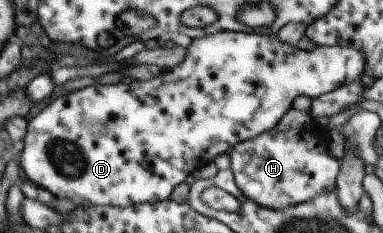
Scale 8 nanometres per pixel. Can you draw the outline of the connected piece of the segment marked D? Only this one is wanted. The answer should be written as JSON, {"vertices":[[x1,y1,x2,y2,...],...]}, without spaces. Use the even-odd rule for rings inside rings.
{"vertices":[[247,30,243,32,220,31,220,33,210,33,205,37,194,39,192,44,186,48,184,61,168,71,160,72,158,77,148,81,136,79,128,84,121,82,117,85,95,84,54,98,42,111,28,119,27,133,17,154,21,157,20,165,26,177,32,183,50,191,56,198,69,199,77,207,130,207,142,203,162,202,170,200,174,188,183,183,186,177,193,174,197,168,210,163,210,161,215,162,218,155,228,154,236,143,253,139,256,135,261,135,264,131,270,131,270,129,276,127,284,114,293,107,292,103,294,103,296,97,306,96,311,100,317,99,320,95,325,95,360,78,365,67,366,57,364,57,362,49,348,44,344,46,317,46,309,51,282,43,277,34,254,34]]}

